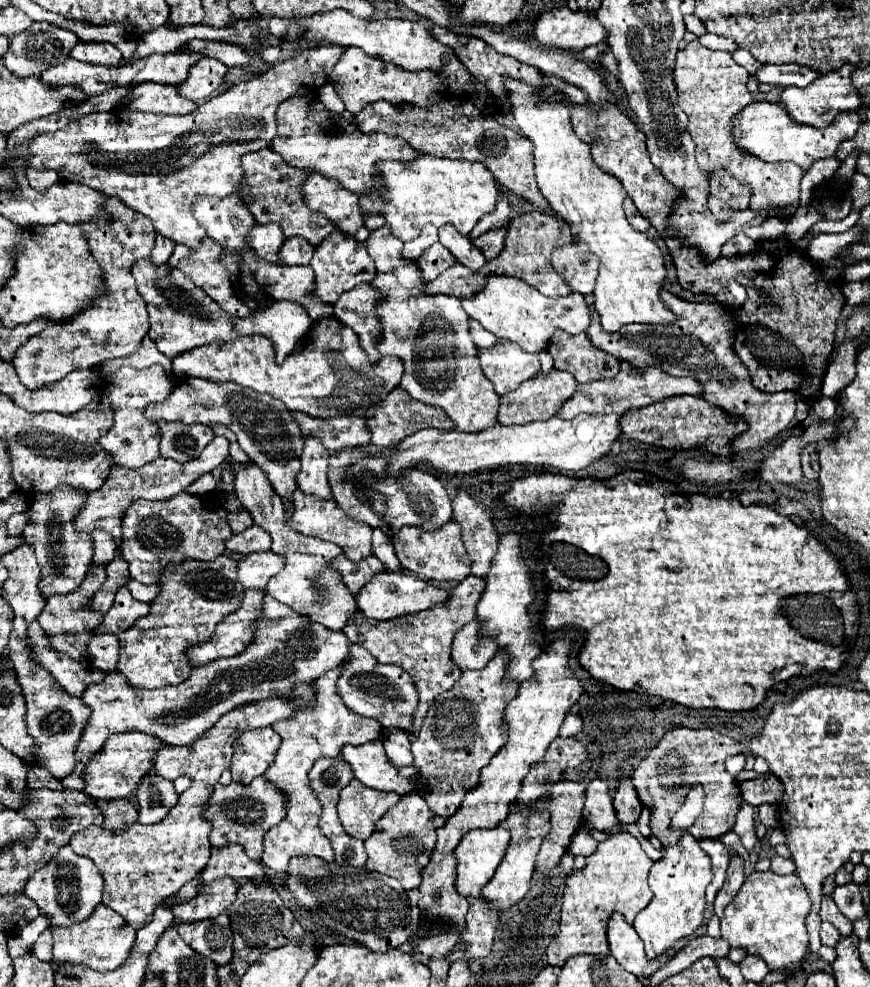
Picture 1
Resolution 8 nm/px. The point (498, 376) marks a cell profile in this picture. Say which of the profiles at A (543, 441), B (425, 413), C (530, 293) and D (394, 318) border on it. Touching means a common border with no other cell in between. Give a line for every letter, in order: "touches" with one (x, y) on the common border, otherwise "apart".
A: apart
B: apart
C: touches (519, 346)
D: touches (485, 375)

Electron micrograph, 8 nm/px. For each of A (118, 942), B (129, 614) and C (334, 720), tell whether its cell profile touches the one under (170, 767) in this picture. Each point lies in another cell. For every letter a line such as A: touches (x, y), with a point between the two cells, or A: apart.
A: touches (120, 915)
B: apart
C: touches (299, 704)

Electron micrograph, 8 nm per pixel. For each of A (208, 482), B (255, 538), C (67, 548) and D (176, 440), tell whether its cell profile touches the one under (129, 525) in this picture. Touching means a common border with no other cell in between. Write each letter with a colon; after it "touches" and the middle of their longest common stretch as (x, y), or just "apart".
A: touches (198, 495)
B: touches (226, 541)
C: apart
D: apart

